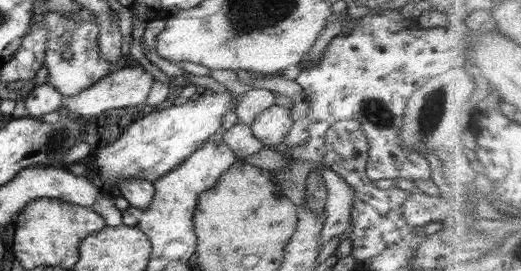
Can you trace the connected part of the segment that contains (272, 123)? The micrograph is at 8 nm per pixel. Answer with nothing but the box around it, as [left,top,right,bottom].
[249,104,293,147]

